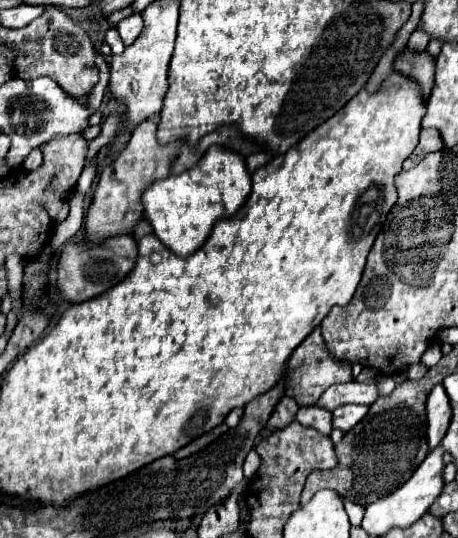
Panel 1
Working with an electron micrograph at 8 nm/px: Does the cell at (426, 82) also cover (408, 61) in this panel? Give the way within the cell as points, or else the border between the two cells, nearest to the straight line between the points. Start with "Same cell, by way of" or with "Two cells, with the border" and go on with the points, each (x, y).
Same cell, by way of (418, 67)

